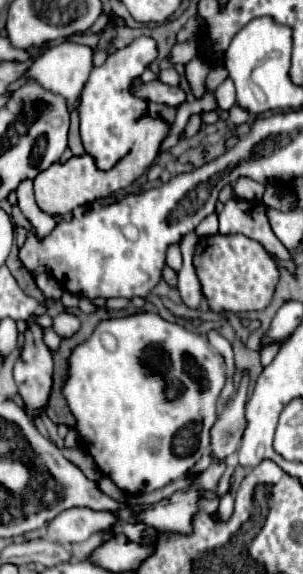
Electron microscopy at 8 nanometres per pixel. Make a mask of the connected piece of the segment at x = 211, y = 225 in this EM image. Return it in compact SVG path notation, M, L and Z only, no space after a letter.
M213 213L206 217L195 229L199 238L218 233L218 214Z

